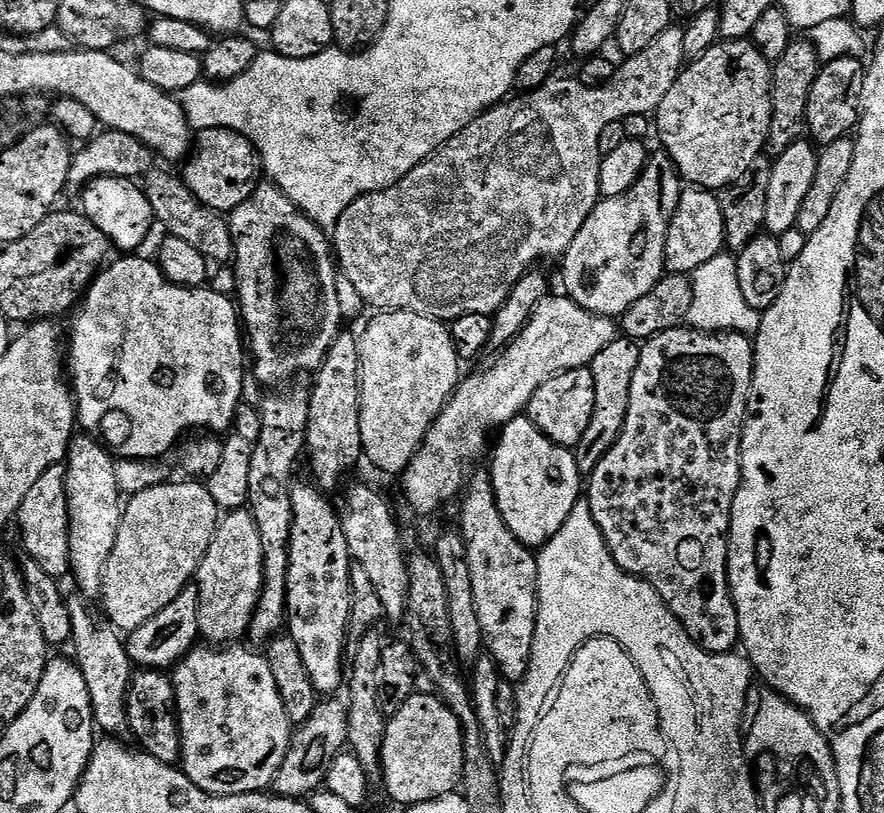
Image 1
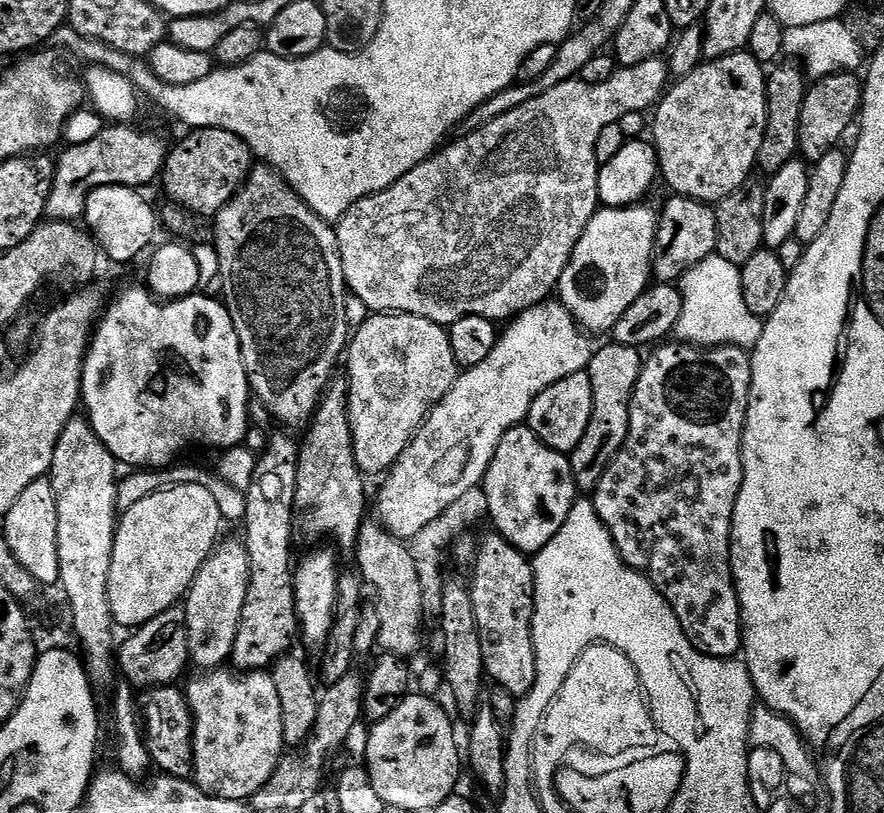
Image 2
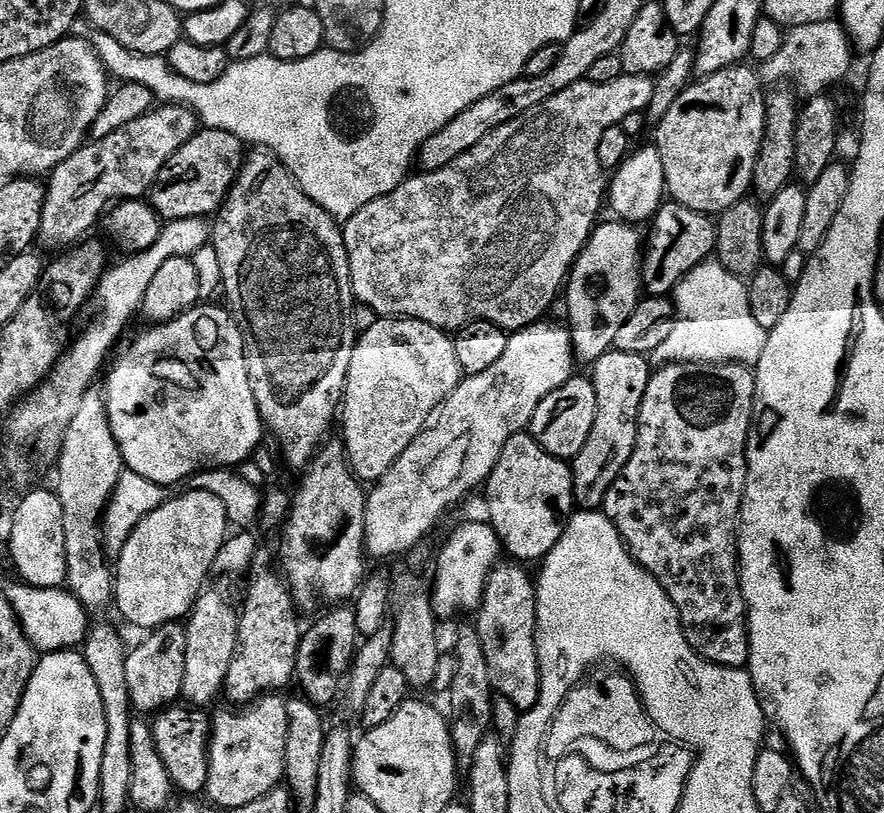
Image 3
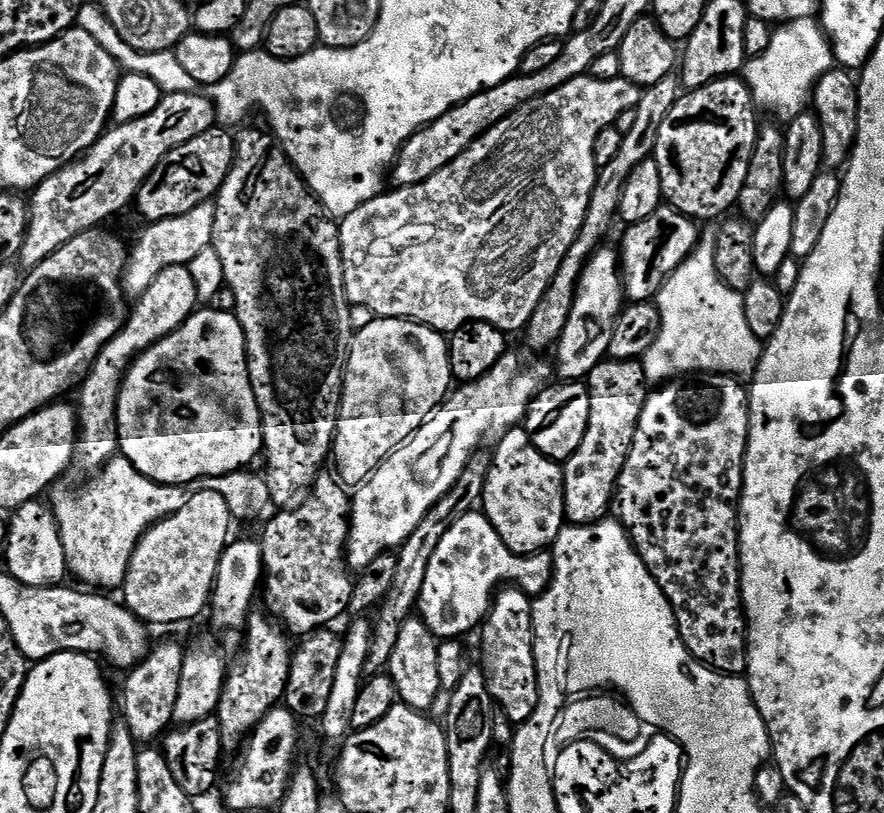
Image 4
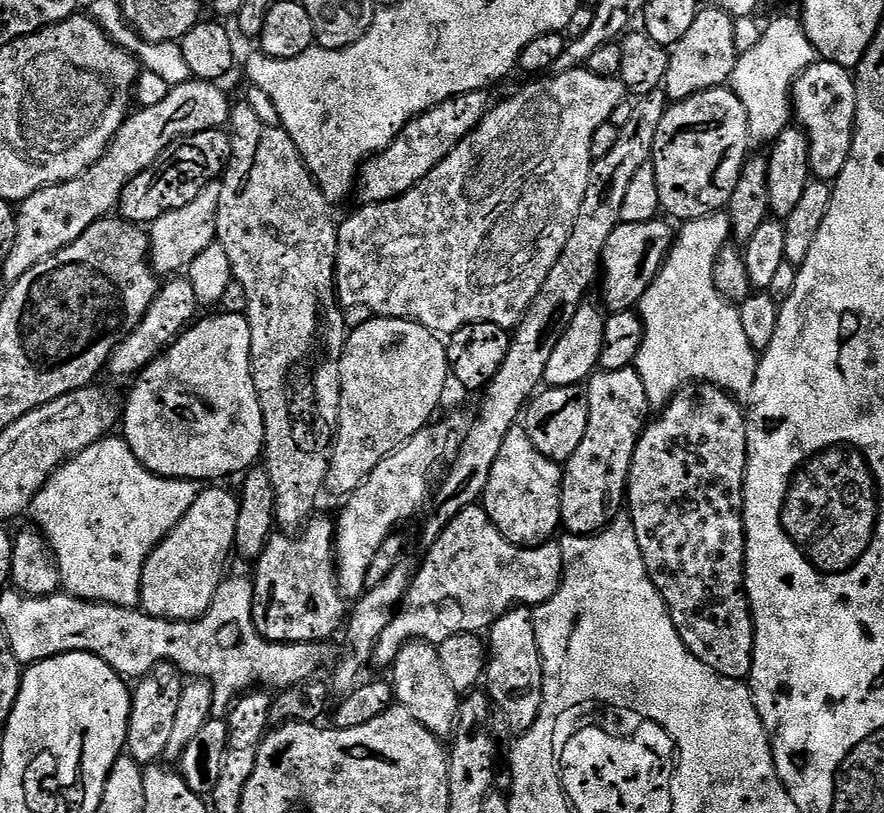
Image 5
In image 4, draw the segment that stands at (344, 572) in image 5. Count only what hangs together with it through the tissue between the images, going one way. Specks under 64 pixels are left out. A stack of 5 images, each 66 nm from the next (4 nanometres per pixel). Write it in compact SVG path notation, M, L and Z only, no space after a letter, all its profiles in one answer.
M508 350L484 376L457 387L440 405L438 415L433 414L401 448L394 450L394 454L390 454L380 463L378 470L374 470L369 480L364 481L351 493L352 521L347 554L349 569L361 570L384 552L399 549L400 545L406 542L406 538L410 538L410 534L418 530L422 518L426 518L429 510L455 486L458 478L462 478L462 472L466 470L472 457L481 451L480 443L484 436L491 432L503 434L508 429L517 427L525 419L532 400L549 380L546 365L523 364L512 350Z

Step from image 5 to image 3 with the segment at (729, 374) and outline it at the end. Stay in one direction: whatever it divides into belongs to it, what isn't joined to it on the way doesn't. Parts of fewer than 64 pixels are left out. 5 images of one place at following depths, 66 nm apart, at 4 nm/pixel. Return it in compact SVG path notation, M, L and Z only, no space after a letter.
M703 260L694 270L680 279L674 293L676 305L676 325L670 330L670 338L662 342L654 353L657 365L661 364L746 364L754 366L766 350L769 329L758 326L754 314L750 314L750 298L745 281L732 272L727 272L719 260Z

